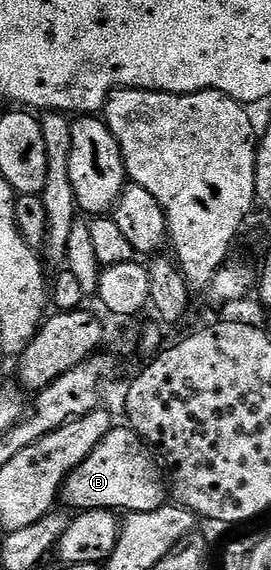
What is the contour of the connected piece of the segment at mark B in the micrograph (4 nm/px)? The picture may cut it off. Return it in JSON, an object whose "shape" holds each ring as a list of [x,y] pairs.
{"shape":[[[114,426],[89,458],[67,476],[61,494],[72,510],[109,509],[130,513],[157,510],[169,497],[167,481],[150,446],[130,426]]]}

